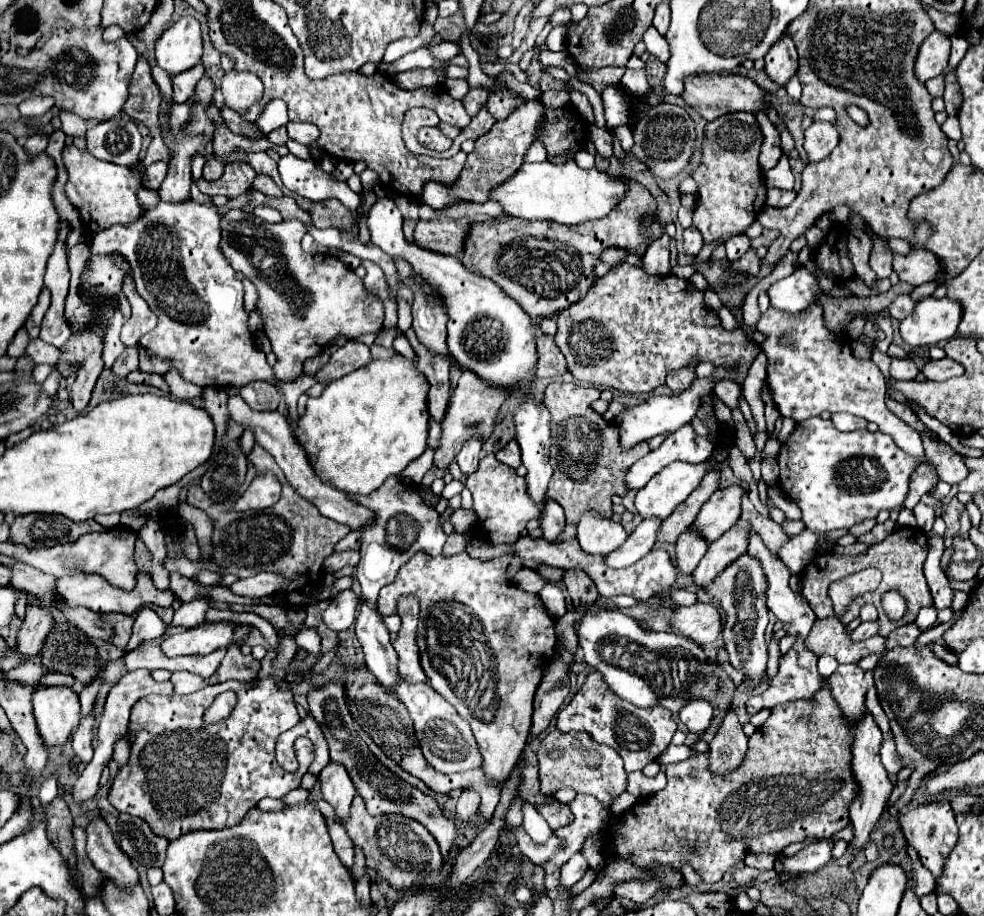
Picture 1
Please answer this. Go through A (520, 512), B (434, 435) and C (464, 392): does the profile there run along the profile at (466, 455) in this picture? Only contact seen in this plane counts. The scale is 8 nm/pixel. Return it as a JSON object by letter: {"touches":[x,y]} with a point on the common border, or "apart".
{"A":{"touches":[477,465]},"B":"apart","C":{"touches":[466,441]}}

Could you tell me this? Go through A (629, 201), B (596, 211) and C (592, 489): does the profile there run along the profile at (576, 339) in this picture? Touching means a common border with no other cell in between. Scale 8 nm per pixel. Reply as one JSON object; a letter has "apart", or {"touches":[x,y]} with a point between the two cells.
{"A":{"touches":[577,300]},"B":"apart","C":{"touches":[589,385]}}

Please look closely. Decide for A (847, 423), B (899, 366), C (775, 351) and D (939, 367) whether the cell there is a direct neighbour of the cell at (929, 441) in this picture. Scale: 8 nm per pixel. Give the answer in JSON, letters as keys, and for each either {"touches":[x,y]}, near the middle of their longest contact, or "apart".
{"A":"apart","B":"apart","C":{"touches":[923,447]},"D":"apart"}

